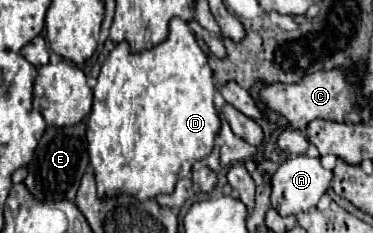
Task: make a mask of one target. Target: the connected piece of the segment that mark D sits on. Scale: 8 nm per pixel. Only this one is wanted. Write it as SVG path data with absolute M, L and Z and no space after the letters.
M174 16L168 24L168 38L150 50L132 52L126 42L116 44L104 60L98 84L94 86L94 106L86 132L98 194L114 196L126 192L138 200L148 200L158 194L174 192L176 180L188 176L192 164L206 158L214 148L214 138L220 130L214 94L216 86L208 56L202 52L190 26L182 18Z

